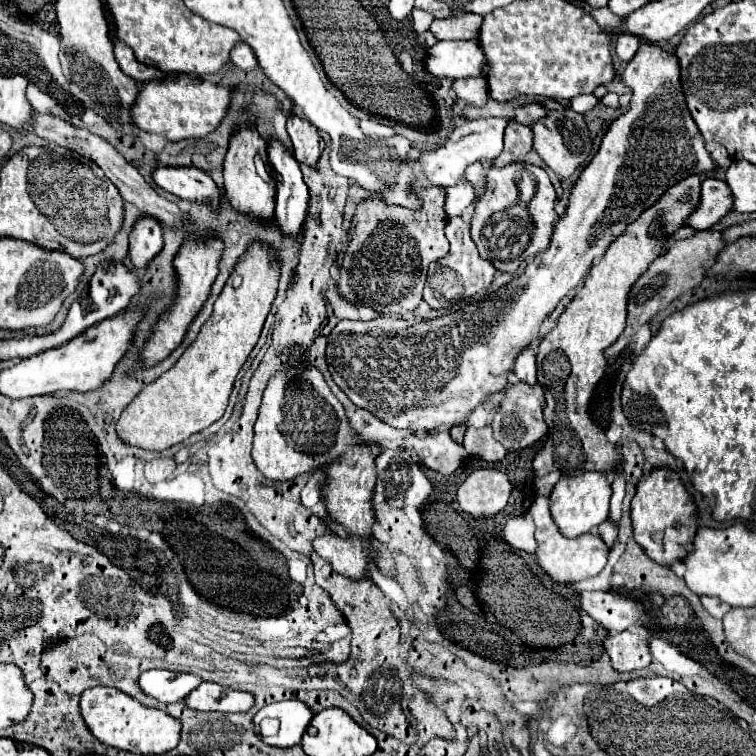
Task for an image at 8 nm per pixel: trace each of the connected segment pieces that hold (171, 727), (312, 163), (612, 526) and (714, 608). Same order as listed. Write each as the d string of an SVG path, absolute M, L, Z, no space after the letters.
M116 687L86 689L80 697L82 717L98 741L130 753L168 753L180 743L180 721L160 709L144 707Z
M292 115L288 119L286 129L292 139L296 161L302 165L308 165L312 169L318 169L318 159L324 151L324 141L318 135L318 129L312 123L300 119L298 115Z
M606 519L606 521L598 527L598 535L604 537L604 543L606 543L608 547L612 547L614 541L616 541L616 537L618 537L618 529L620 529L620 525L618 525L616 521Z
M700 597L702 599L702 605L704 609L714 617L714 619L722 619L732 607L730 605L724 605L724 601L716 599L716 597Z

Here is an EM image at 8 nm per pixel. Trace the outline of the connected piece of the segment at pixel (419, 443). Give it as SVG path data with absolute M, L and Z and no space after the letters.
M440 431L438 439L430 435L412 435L406 438L400 447L408 451L416 449L420 463L442 475L452 475L468 457L466 449L458 445L448 431Z

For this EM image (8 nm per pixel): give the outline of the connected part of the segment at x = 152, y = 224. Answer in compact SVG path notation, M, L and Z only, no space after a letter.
M140 217L130 233L128 257L136 269L144 269L162 249L162 227L152 217Z

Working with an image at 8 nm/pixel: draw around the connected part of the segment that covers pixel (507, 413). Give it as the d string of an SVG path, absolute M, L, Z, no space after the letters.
M528 383L508 385L506 397L502 399L500 407L494 413L492 431L494 431L494 437L510 451L520 451L524 447L530 447L540 437L544 437L548 431L548 425L544 421L544 387L540 383L536 383L536 385L528 385Z

